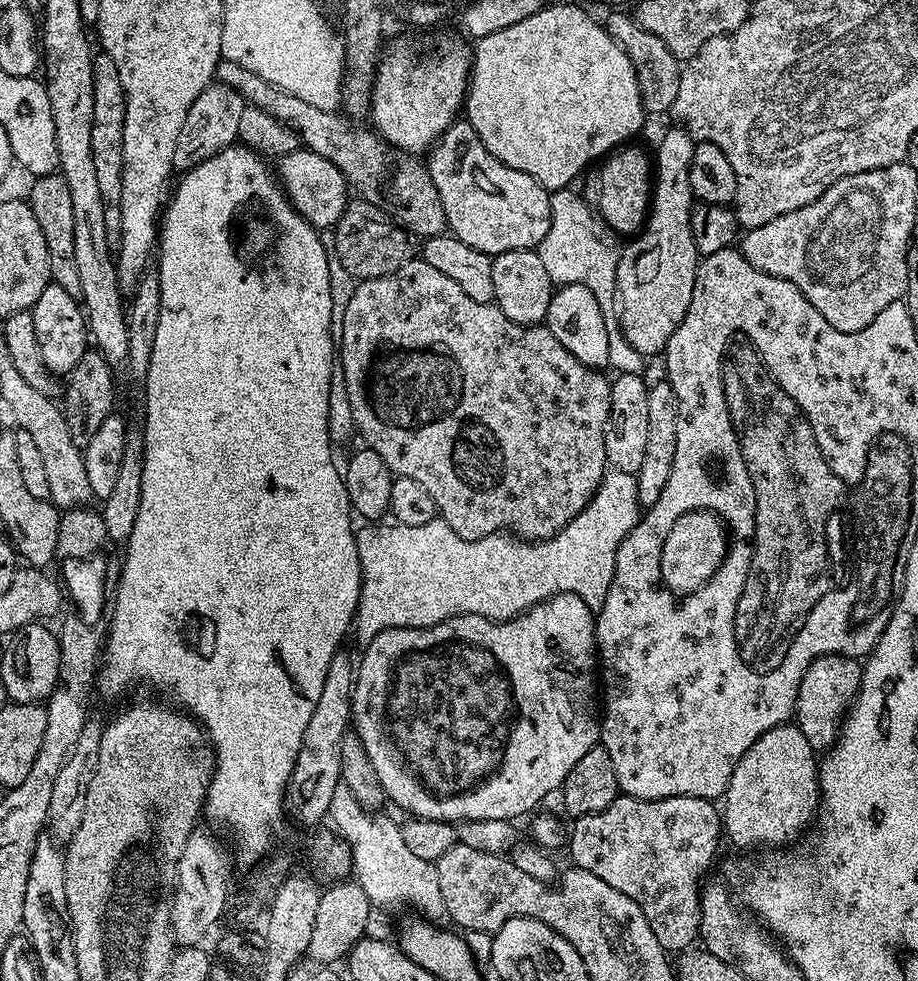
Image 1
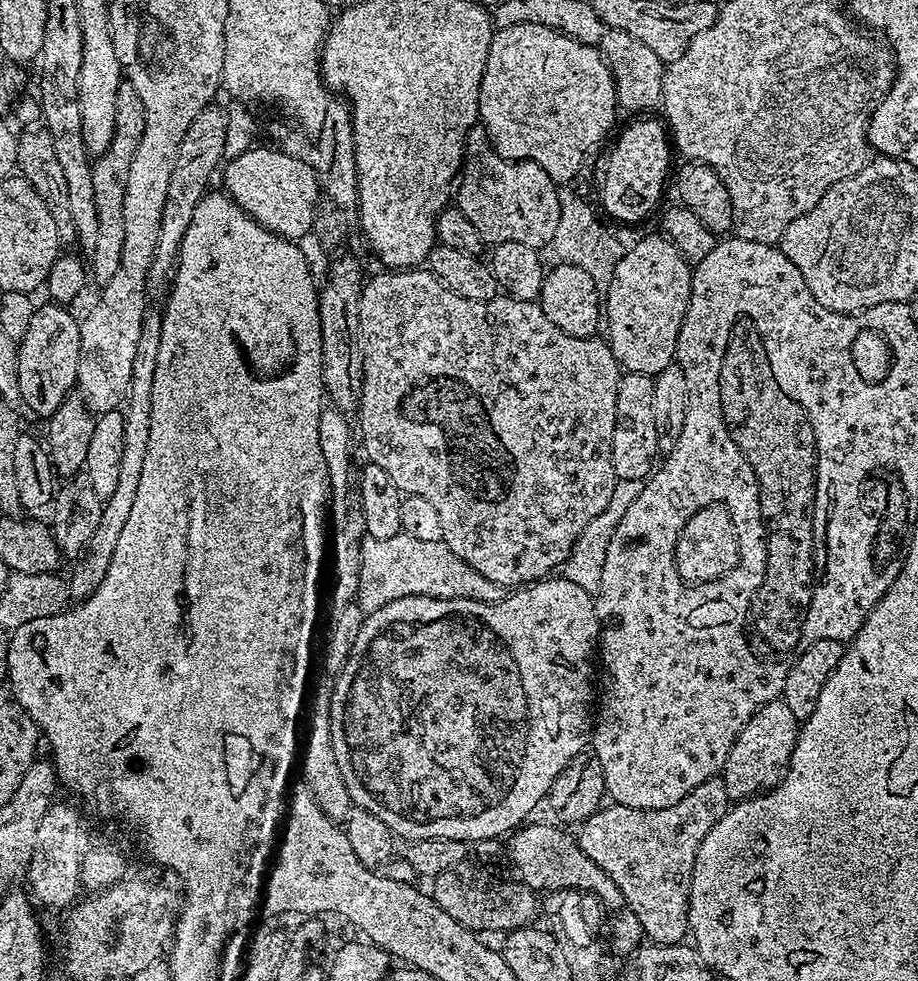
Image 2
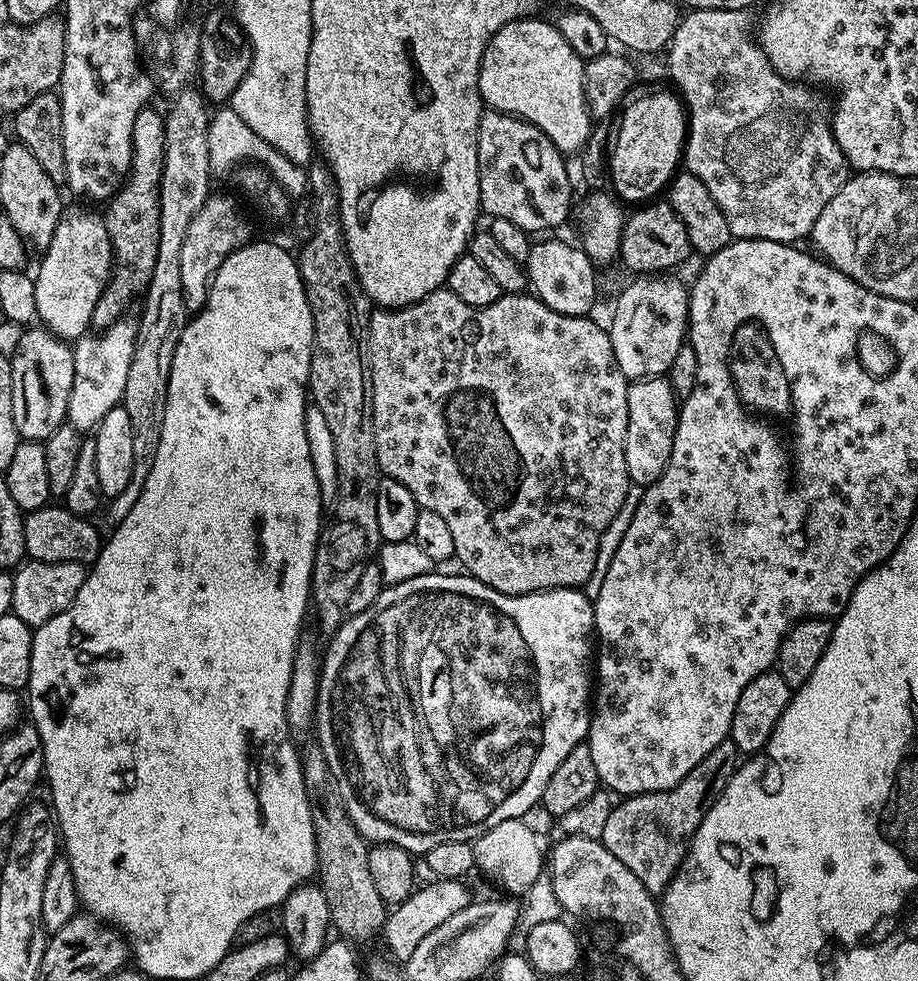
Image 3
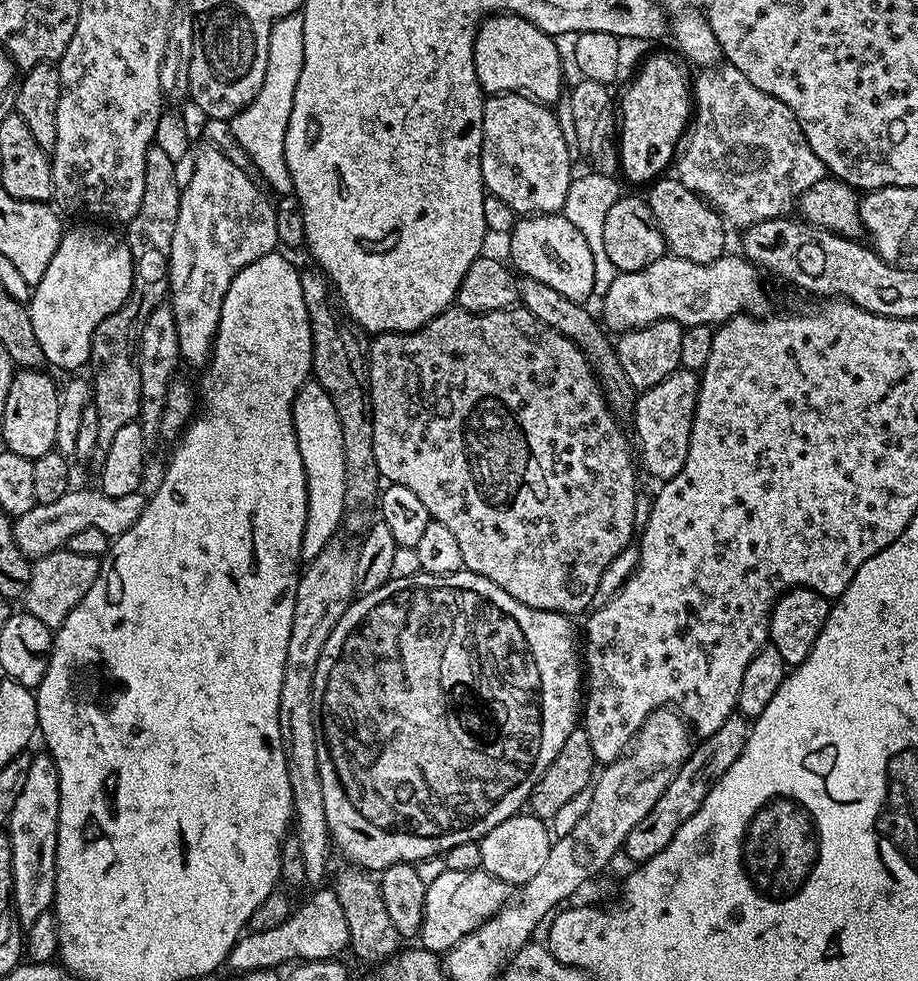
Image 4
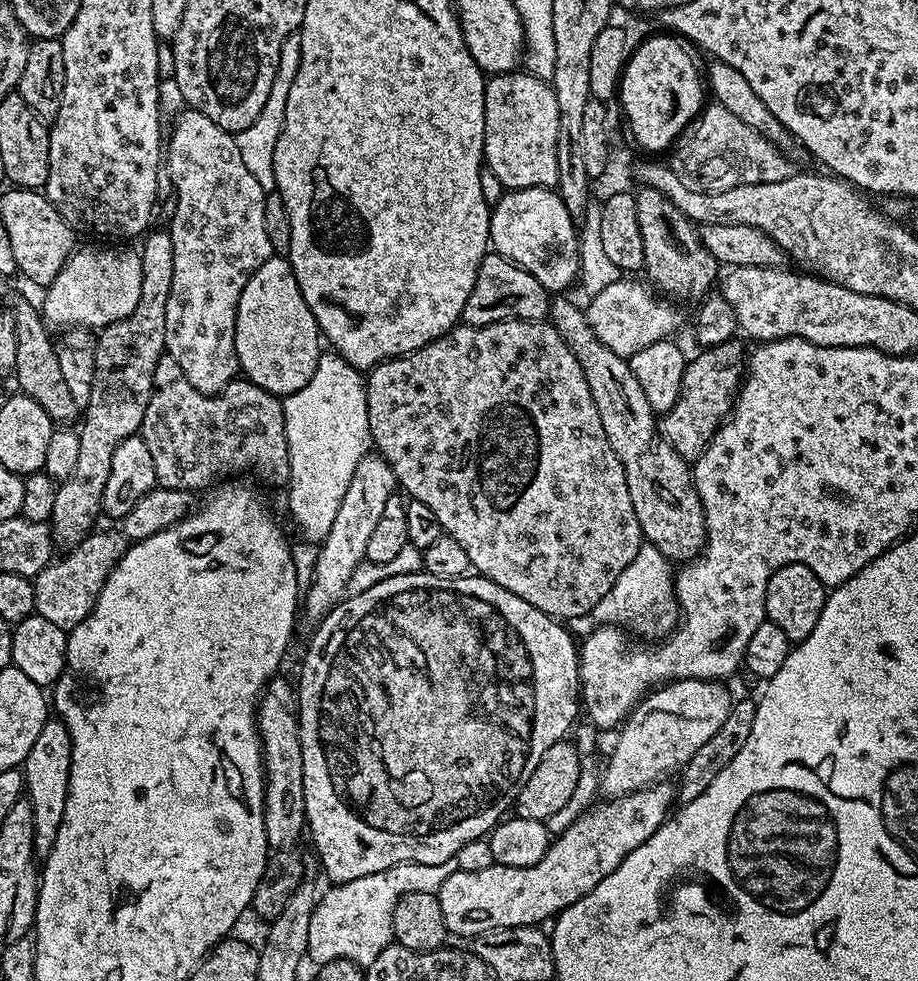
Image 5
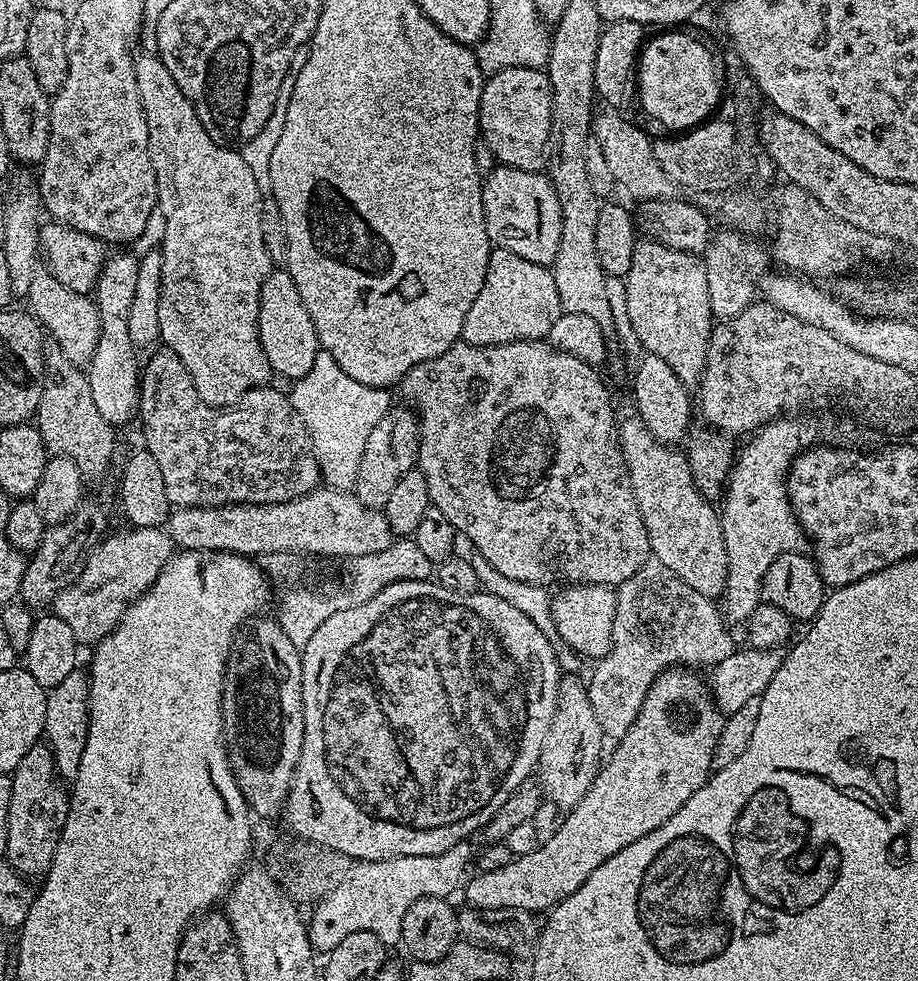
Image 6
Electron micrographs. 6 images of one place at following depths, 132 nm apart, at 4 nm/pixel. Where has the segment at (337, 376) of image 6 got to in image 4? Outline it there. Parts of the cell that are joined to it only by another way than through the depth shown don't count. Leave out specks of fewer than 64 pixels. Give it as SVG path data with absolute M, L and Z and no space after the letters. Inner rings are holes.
M309 382L296 392L292 403L292 421L298 442L298 454L302 454L302 466L306 470L306 490L308 491L308 517L302 534L300 547L301 561L318 558L328 544L337 539L336 531L344 520L346 509L346 458L342 454L342 426L330 394L322 386Z

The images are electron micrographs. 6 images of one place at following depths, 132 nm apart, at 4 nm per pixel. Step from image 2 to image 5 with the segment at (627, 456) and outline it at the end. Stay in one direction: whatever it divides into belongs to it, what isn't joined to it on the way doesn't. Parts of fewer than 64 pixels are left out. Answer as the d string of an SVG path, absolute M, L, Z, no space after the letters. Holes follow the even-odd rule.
M733 338L713 348L697 351L697 356L685 363L678 402L674 402L672 409L662 416L662 435L683 460L695 462L732 411L732 401L746 371L746 348L744 352L738 341Z

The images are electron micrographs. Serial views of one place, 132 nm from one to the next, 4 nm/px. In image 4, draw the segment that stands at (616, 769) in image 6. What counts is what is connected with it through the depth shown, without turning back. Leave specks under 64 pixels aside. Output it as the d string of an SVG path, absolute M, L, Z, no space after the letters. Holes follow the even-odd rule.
M447 870L430 882L425 890L425 904L418 935L419 947L427 952L448 953L462 938L482 926L494 914L504 909L510 899L510 885L477 870Z

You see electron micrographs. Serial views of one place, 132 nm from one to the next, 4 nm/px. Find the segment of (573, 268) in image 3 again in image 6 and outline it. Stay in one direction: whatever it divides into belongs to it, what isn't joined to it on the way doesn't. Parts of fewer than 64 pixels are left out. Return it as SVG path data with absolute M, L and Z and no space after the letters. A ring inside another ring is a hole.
M497 166L489 176L483 177L480 189L486 230L493 245L518 254L518 258L526 258L526 262L552 265L554 254L558 254L558 238L562 234L562 208L558 206L558 194L554 194L547 175L543 171L526 172L517 168Z

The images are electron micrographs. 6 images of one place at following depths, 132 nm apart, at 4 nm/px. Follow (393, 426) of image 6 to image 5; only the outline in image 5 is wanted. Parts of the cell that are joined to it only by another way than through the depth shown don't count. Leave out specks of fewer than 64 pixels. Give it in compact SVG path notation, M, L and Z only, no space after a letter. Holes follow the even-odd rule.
M369 454L358 462L354 470L354 478L350 478L350 486L342 498L342 506L338 506L338 515L334 517L334 526L330 526L330 534L319 545L316 554L316 568L312 571L312 581L306 585L302 596L302 616L315 626L334 610L348 592L350 574L360 564L365 563L366 545L378 523L386 498L397 491L396 476L390 466L379 454Z

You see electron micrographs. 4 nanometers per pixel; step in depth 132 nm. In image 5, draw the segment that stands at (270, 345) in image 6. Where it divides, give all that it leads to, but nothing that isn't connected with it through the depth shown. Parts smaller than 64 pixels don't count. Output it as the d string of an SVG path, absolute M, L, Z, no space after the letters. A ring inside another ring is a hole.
M273 255L261 268L254 270L254 274L246 282L238 298L234 346L239 371L251 384L257 384L262 390L283 398L302 390L302 386L310 382L310 374L314 374L322 351L322 333L310 306L306 306L306 298L302 298L302 290L292 273L292 263L283 255Z

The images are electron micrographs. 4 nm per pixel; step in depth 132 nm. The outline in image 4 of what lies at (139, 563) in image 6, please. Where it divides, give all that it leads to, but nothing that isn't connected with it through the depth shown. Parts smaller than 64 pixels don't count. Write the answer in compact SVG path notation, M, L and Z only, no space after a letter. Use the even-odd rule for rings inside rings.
M69 550L52 552L49 556L41 556L33 563L30 574L30 586L23 594L23 607L38 622L46 622L50 629L59 628L61 622L82 602L86 590L94 586L96 577L100 574L101 561L95 556L78 554Z

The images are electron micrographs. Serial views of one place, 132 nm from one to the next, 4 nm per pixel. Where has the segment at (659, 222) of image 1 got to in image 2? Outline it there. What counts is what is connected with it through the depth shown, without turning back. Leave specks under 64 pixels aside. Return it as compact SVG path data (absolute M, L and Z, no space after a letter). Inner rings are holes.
M663 234L657 236L644 236L637 242L633 248L629 247L625 251L624 256L618 262L618 266L614 266L614 274L608 283L608 294L602 300L602 312L606 317L606 328L608 324L608 333L606 339L614 358L619 362L624 372L637 372L638 374L646 374L655 378L662 370L666 370L666 366L670 366L676 359L676 347L678 346L678 330L682 330L682 318L686 318L686 306L690 302L690 286L692 285L692 268L682 253L677 252L676 245Z

